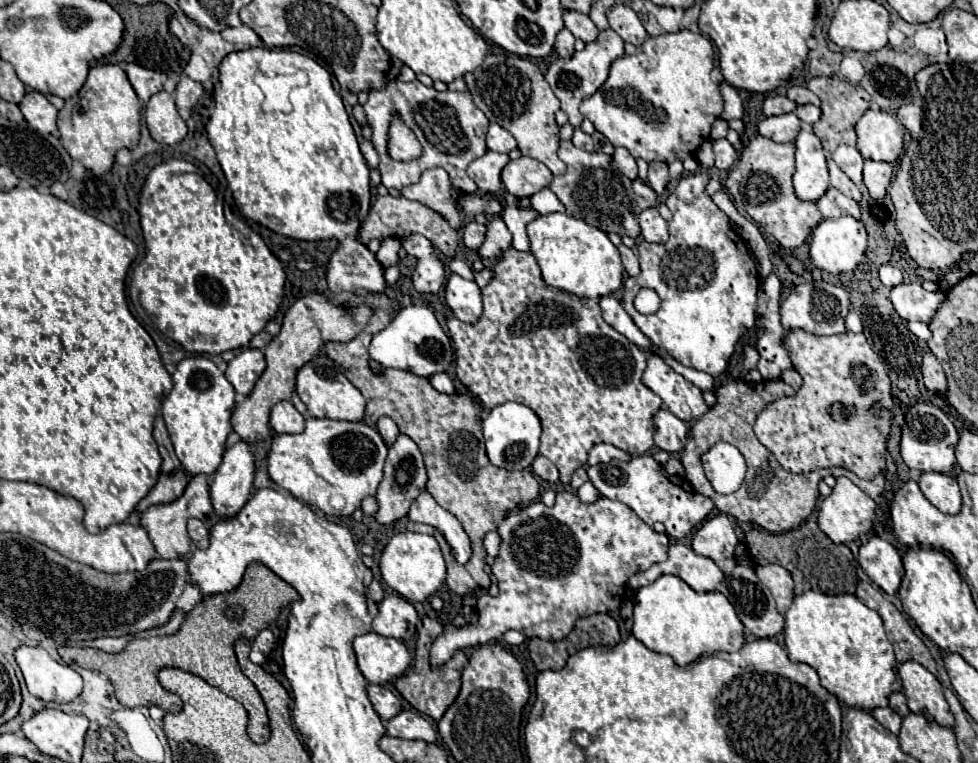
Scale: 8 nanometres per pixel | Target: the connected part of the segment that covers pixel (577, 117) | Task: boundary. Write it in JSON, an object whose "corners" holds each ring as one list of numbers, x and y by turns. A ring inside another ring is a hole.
{"corners":[[600,30,598,38,594,42,588,42,584,46,584,50,574,52,570,58,556,58,548,72,546,72,546,82,550,84,552,92,556,94,556,98,560,100,560,110,568,116,568,124,578,128,584,120,584,116,580,114,578,106,582,100,590,98,608,78,608,70,612,60,616,60,618,56,624,56,624,40,614,32,614,30]]}

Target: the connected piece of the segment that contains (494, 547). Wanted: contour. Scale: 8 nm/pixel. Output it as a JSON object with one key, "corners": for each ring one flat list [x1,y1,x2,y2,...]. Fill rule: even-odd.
{"corners":[[488,532,486,538,484,538,484,548,490,556,498,556,498,544,500,544,498,532]]}

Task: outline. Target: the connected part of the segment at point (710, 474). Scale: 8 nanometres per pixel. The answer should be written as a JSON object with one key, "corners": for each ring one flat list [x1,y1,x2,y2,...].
{"corners":[[716,442,702,456,702,463,705,475,716,492,732,494,740,488,746,474,746,462,736,446]]}

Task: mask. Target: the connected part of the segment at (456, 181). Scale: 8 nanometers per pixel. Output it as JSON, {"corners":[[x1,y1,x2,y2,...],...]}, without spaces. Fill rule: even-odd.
{"corners":[[392,80,380,90,370,90,370,98,364,104,364,112,368,124,372,126,372,142,380,154,380,174,382,184,386,188,402,188,408,184,418,182,420,174,428,168,440,166,450,174,450,180,456,188,464,190,466,194,476,194,478,186,472,178,468,178,466,168,472,160,480,158,486,152,486,130,488,118,482,110,478,110,472,102,470,92,436,92,434,88,424,86,422,82,400,82],[400,116,404,124,416,134,418,142,422,144,422,154,410,162,394,160,388,154,388,128,392,120]]}

